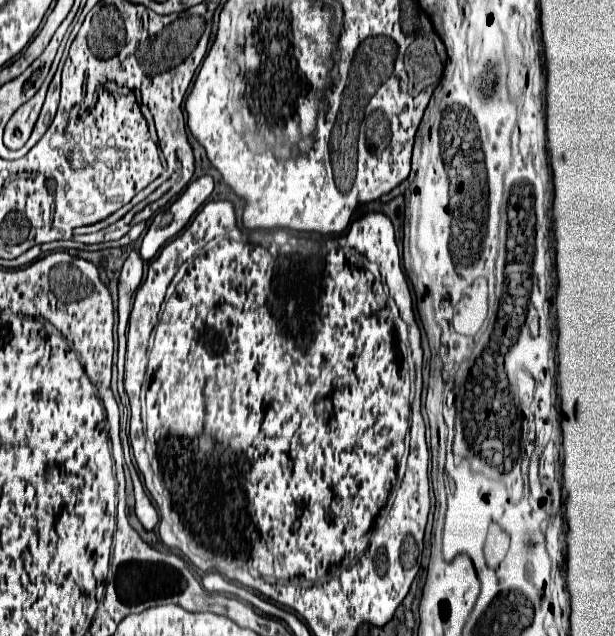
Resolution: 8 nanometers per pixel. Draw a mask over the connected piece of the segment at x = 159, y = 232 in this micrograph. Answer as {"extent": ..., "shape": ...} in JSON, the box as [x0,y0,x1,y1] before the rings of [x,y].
{"extent":[140,176,214,260],"shape":[[[202,176],[190,182],[188,188],[170,204],[166,212],[156,214],[148,226],[146,236],[142,238],[140,256],[144,260],[152,260],[168,240],[172,240],[180,230],[184,230],[192,214],[208,200],[212,188],[214,188],[214,180],[210,176]]]}

